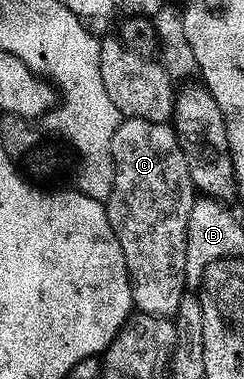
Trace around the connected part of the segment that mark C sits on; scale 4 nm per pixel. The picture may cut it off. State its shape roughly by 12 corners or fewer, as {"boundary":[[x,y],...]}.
{"boundary":[[169,124],[112,135],[104,204],[134,309],[173,318],[196,200]]}

